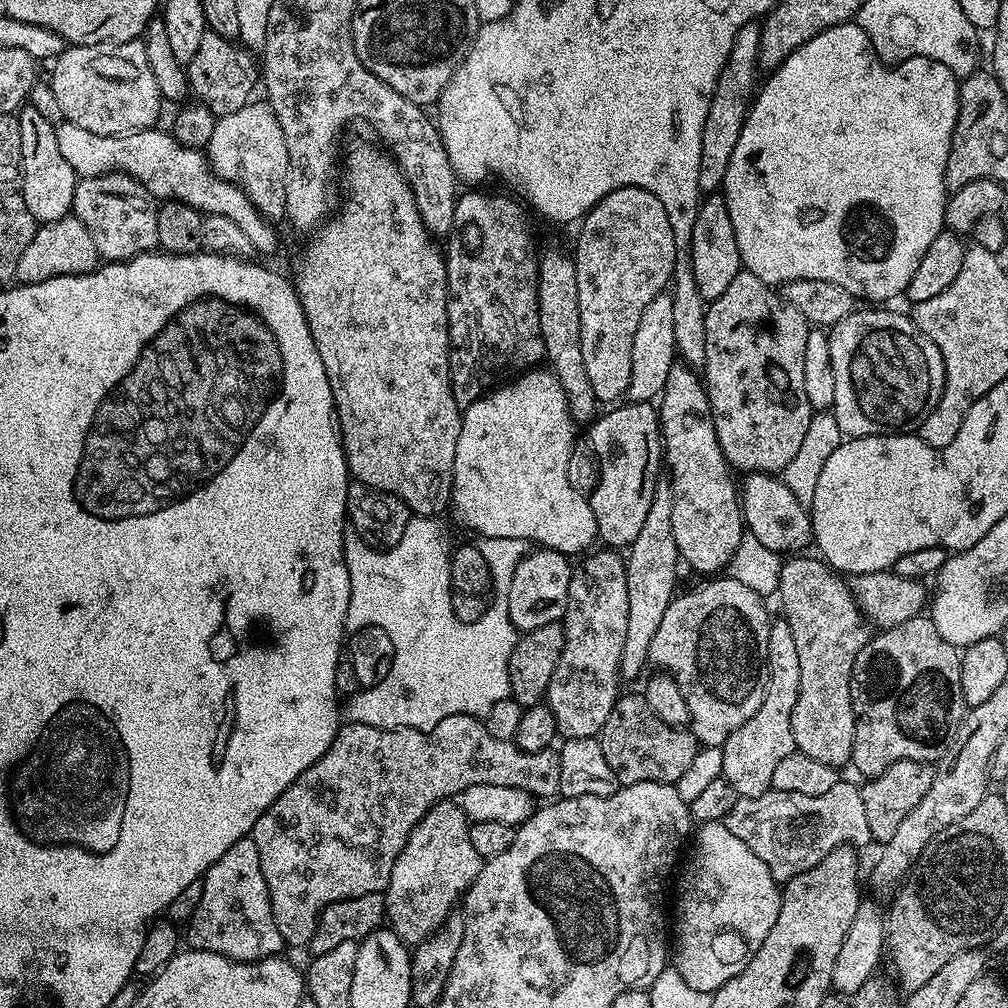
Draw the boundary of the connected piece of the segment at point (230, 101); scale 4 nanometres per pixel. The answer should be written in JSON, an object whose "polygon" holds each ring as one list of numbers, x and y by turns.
{"polygon":[[205,31,202,42,198,42,198,51,194,53,194,58,190,58,190,62,186,66,191,95,199,103,205,104,217,118,226,114,234,114,234,110,242,110,242,106,246,106,253,99,252,91,255,88,257,91,258,81,262,76,257,57,255,60,252,56,255,55,235,39]]}

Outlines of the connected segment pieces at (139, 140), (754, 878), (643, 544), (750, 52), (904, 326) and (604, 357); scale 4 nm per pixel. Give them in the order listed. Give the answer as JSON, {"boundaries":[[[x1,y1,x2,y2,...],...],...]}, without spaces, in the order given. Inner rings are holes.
{"boundaries":[[[64,120,56,125,58,150,62,158,70,162,77,177,94,178,107,172,122,172,143,186,145,193,157,201,177,200,204,216,222,215,240,226,250,238,257,253,272,252,276,248,276,232,271,223,250,202,250,198,237,184,217,176,201,149,187,148,174,139,171,131,160,132,159,127,141,132,129,132,122,136,94,134,83,126]],[[723,822,699,825,691,844,692,857,684,869,679,869,680,877,679,872,675,877,674,967,678,974,682,974,682,982,694,986,694,990,713,993,739,974,750,962,758,946,766,942,766,934,770,934,774,922,778,922,782,888,770,874,766,862,762,862,762,858,758,858,758,854,754,854,746,842,730,834]],[[657,479,654,498,650,502,650,510,646,514,646,519,642,522,642,530,638,533,638,538,629,544,626,549,626,590,628,591,628,601,630,602,630,618,626,622,626,646,622,646,622,658,620,659,621,677,636,676,643,668,646,668,648,661,648,650,650,641,654,638,655,631,658,630,659,623,662,622,662,614,666,614,666,606,677,595,676,571,682,568,680,551,674,542,674,525,670,518,672,509,672,486,667,479]],[[753,22,742,26,734,38,730,58,722,66,722,74,710,102,710,114,706,114,706,126,702,126,702,162,698,162,698,186,701,193,712,194,723,185,726,166,730,166,730,154,738,146,738,134,752,106,754,93,758,88,756,72,760,68,760,24]],[[868,306,865,312,853,310,828,332,830,364,834,372,834,400,831,413,845,437,912,434,930,415,944,392,944,363,938,346,916,328,911,318,900,312,887,312,884,306]],[[619,188,606,198,602,198,584,215,584,219,579,221,578,229,580,233,576,236,576,277,578,278,578,314,582,320,580,338,582,340,582,366,586,368,586,378,590,378,590,390,594,390,597,401,601,405,608,406,613,402,620,402,627,397,630,386,630,350,634,346,634,334,638,330,638,321,642,319,642,310,650,306,650,302,655,296,661,295,669,287,676,261,676,247,674,246,674,230,670,226,670,218,666,214,666,206,658,202,654,194,650,194,645,188]]]}

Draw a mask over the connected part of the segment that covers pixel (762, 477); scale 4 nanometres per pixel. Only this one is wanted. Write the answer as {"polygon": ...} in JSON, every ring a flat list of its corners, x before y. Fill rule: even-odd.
{"polygon":[[747,473,740,486,741,508,745,527,749,535,755,537,767,549,786,554,801,551,813,539,811,513,798,502,783,479,769,473]]}

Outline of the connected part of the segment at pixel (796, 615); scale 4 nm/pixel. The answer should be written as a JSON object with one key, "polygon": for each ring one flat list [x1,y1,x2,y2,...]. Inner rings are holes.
{"polygon":[[796,554,791,558,785,559,780,565,780,586,778,589,778,597,780,596,780,608,783,619,787,620,790,630,794,630,794,643,798,650,798,702,794,702,794,714,790,714,790,730,794,734,794,742,796,743,796,751,802,753,806,758,814,758,814,762,822,762,826,766,837,770,843,769,843,764,847,765,852,758,854,750,854,730,856,729,856,715,854,714,854,706,852,705,852,695,850,694,850,682,852,681,852,671,854,670,854,662,858,658,858,654,862,650,862,646,866,646,870,639,870,625,864,619,864,613,860,610,855,596,852,594,851,587,846,583,845,577,841,573,833,570,830,565,825,564,823,559,817,558,815,555,804,556,806,554]]}

